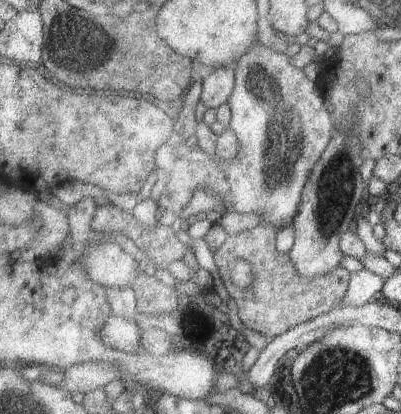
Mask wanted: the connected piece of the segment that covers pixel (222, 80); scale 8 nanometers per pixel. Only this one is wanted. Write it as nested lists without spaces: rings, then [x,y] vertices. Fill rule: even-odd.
[[[235,67],[216,69],[203,79],[200,101],[206,108],[220,108],[228,104],[236,88]]]

